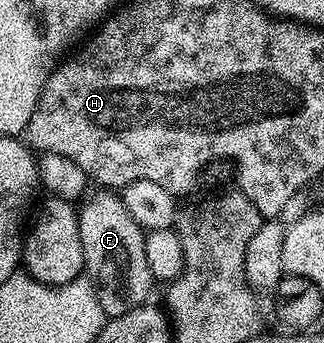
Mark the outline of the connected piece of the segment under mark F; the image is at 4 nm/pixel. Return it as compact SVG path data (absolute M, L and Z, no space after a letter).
M110 188L95 191L95 194L87 193L77 207L80 244L84 244L85 273L94 284L100 308L107 319L112 319L143 305L149 299L146 297L150 294L152 279L148 256L144 252L146 234L136 220L132 220L128 208L124 208L121 193Z

